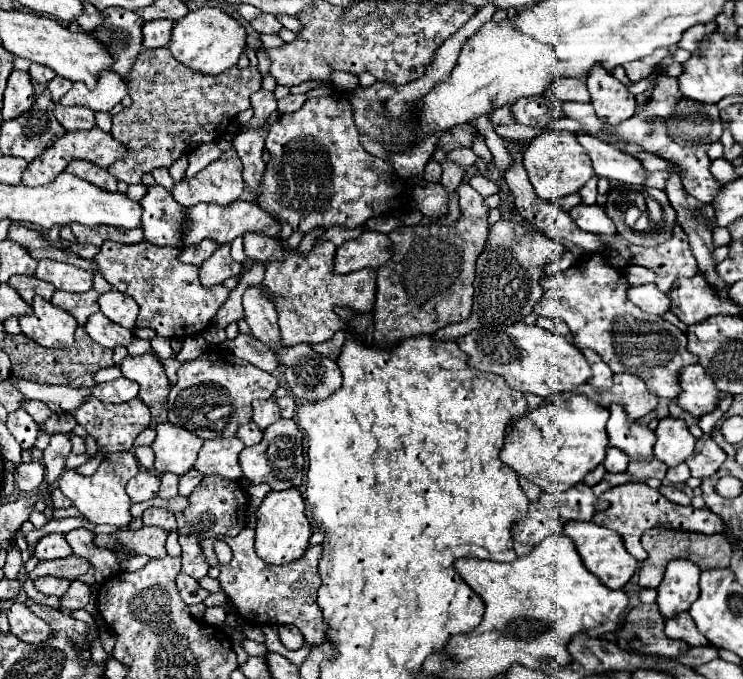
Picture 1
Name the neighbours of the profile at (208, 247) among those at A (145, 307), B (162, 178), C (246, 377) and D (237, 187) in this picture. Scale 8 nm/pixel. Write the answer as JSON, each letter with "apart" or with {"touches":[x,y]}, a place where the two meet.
{"A":{"touches":[185,262]},"B":"apart","C":"apart","D":"apart"}

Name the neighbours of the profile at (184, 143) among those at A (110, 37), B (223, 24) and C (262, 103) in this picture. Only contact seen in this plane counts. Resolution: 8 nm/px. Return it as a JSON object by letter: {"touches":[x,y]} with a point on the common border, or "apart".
{"A":{"touches":[134,62]},"B":{"touches":[195,70]},"C":{"touches":[250,96]}}

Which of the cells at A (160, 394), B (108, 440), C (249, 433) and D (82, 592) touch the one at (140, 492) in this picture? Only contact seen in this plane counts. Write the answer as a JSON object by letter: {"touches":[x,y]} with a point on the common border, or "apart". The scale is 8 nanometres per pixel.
{"A":"apart","B":"apart","C":"apart","D":"apart"}

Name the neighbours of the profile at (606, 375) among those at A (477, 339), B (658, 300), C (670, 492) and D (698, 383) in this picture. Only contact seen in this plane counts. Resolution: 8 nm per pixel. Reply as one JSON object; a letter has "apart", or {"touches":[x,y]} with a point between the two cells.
{"A":{"touches":[588,364]},"B":"apart","C":"apart","D":"apart"}

